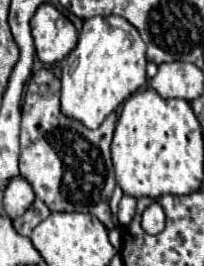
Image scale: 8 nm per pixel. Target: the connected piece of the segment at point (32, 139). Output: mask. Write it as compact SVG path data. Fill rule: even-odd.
M40 69L32 75L26 97L22 103L22 125L20 125L20 173L32 181L34 193L38 199L42 199L50 211L86 211L96 215L108 229L114 227L112 223L112 213L110 213L110 195L116 187L114 179L114 167L110 159L110 143L112 143L112 133L116 125L118 115L110 113L98 129L88 129L80 121L74 121L66 117L60 111L60 79L50 73L50 69ZM46 85L48 93L38 95L38 89Z

